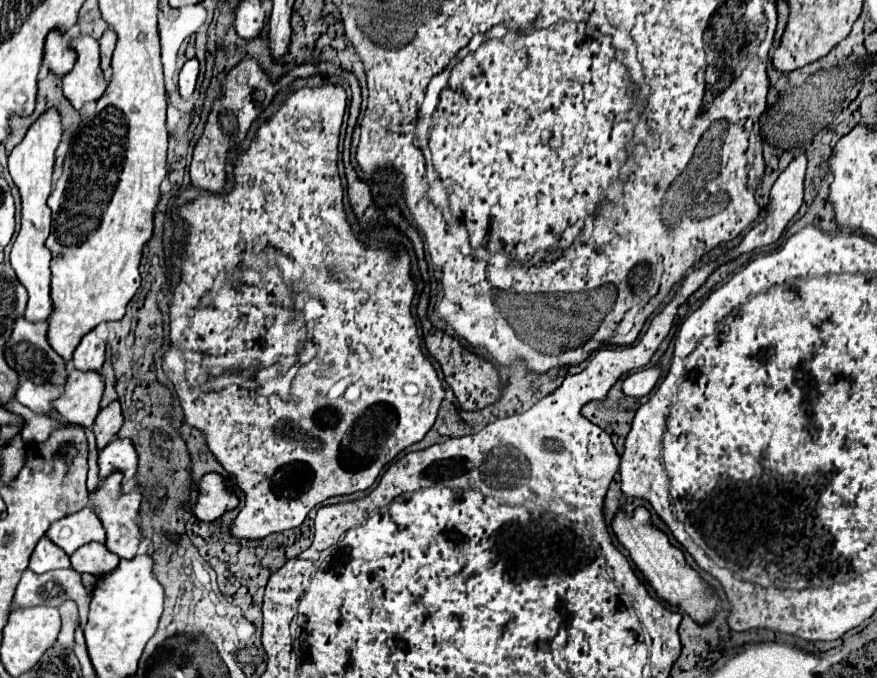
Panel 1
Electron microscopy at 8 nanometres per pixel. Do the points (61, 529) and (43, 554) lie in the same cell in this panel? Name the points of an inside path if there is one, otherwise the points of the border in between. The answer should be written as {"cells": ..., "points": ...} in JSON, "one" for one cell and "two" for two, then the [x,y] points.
{"cells":"two","points":[[45,537],[50,542],[56,544],[57,547],[60,547],[62,550],[64,550],[66,554],[69,555]]}

